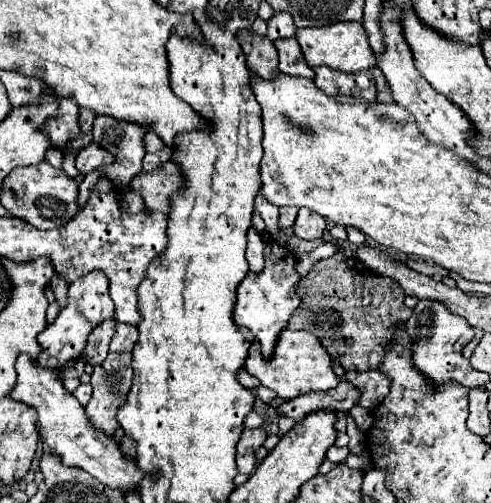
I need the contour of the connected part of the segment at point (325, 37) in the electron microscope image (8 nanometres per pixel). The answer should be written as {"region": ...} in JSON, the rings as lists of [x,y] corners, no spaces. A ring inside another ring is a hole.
{"region":[[[340,21],[336,25],[326,25],[326,27],[298,29],[296,39],[298,39],[304,59],[310,67],[328,65],[328,67],[334,67],[336,71],[348,73],[348,71],[364,71],[376,63],[376,57],[368,43],[368,35],[364,33],[362,23],[358,23],[358,21]]]}

